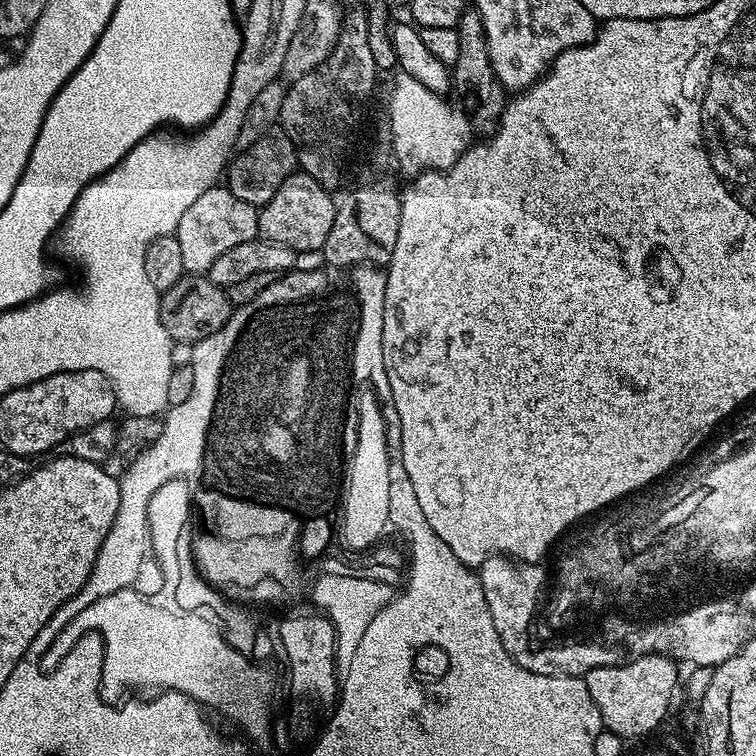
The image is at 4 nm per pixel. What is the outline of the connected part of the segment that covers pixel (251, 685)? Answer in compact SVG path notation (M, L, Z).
M120 589L114 594L106 594L106 598L98 598L98 602L90 602L90 606L86 607L86 610L80 611L75 617L71 618L67 623L66 628L62 630L56 638L54 638L53 645L46 650L46 654L42 655L40 668L43 673L50 673L56 669L61 661L61 657L64 653L69 653L70 650L74 650L74 644L78 642L80 638L85 636L87 632L97 632L102 638L108 639L108 652L107 652L107 677L106 686L110 690L118 689L123 685L137 684L138 682L146 684L168 684L175 685L176 688L183 688L185 692L191 692L190 698L201 702L201 700L207 701L211 706L216 705L216 708L223 709L223 717L236 716L236 726L241 729L245 728L248 731L247 739L254 742L257 738L264 736L264 728L266 727L266 721L264 721L264 711L270 707L270 700L268 700L268 687L270 687L270 681L267 676L261 674L256 668L250 667L250 664L244 664L244 660L240 660L240 652L228 652L228 648L224 648L224 640L220 640L220 636L216 636L216 632L212 632L212 628L208 628L208 624L204 624L204 620L192 620L192 616L171 616L169 612L156 612L156 608L148 608L148 604L144 604L144 596L137 592L127 592L127 590Z

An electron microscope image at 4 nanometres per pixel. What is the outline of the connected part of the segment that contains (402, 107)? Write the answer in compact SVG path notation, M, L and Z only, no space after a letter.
M402 71L395 73L396 81L392 84L392 93L388 96L388 124L392 127L390 139L392 141L391 155L396 156L400 164L409 164L415 170L443 170L452 165L473 143L474 133L467 115L455 112L444 101L445 97L434 90L426 90L418 78L410 78Z

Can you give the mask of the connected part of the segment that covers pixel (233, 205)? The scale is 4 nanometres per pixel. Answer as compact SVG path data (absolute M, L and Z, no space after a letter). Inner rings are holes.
M226 186L211 188L187 208L186 214L182 214L182 222L178 222L174 235L182 250L185 273L207 274L210 266L214 266L214 262L226 254L226 250L234 250L234 246L242 246L242 242L257 239L257 205L234 198Z

